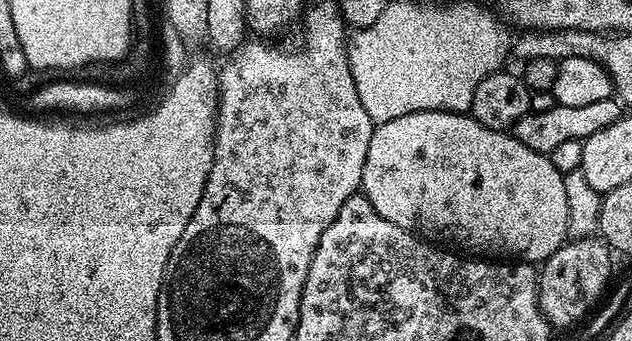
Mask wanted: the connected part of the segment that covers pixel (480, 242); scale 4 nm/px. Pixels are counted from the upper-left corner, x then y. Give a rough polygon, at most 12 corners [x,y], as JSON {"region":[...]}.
{"region":[[463,112],[376,125],[387,222],[537,266],[570,235],[548,155]]}

